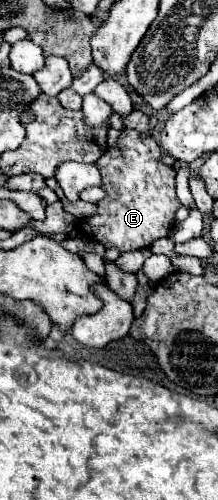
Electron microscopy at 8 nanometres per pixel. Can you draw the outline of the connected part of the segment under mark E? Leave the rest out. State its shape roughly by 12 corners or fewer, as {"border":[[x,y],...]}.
{"border":[[134,129],[96,161],[108,197],[80,221],[120,253],[170,235],[176,171]]}

